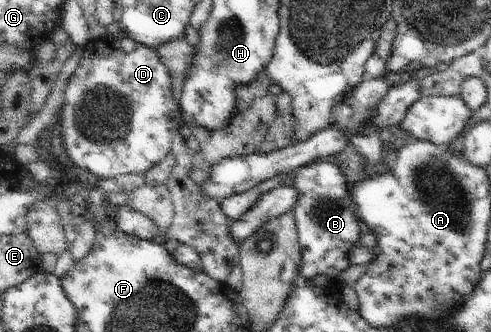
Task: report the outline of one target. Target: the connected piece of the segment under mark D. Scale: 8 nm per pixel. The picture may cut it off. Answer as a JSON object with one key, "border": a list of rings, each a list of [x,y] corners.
{"border":[[[109,37],[92,39],[83,47],[80,62],[64,90],[59,127],[71,162],[89,170],[93,181],[126,173],[145,175],[152,166],[165,163],[170,158],[176,130],[182,124],[180,103],[172,96],[172,78],[155,49],[132,42],[130,52],[126,52]]]}

